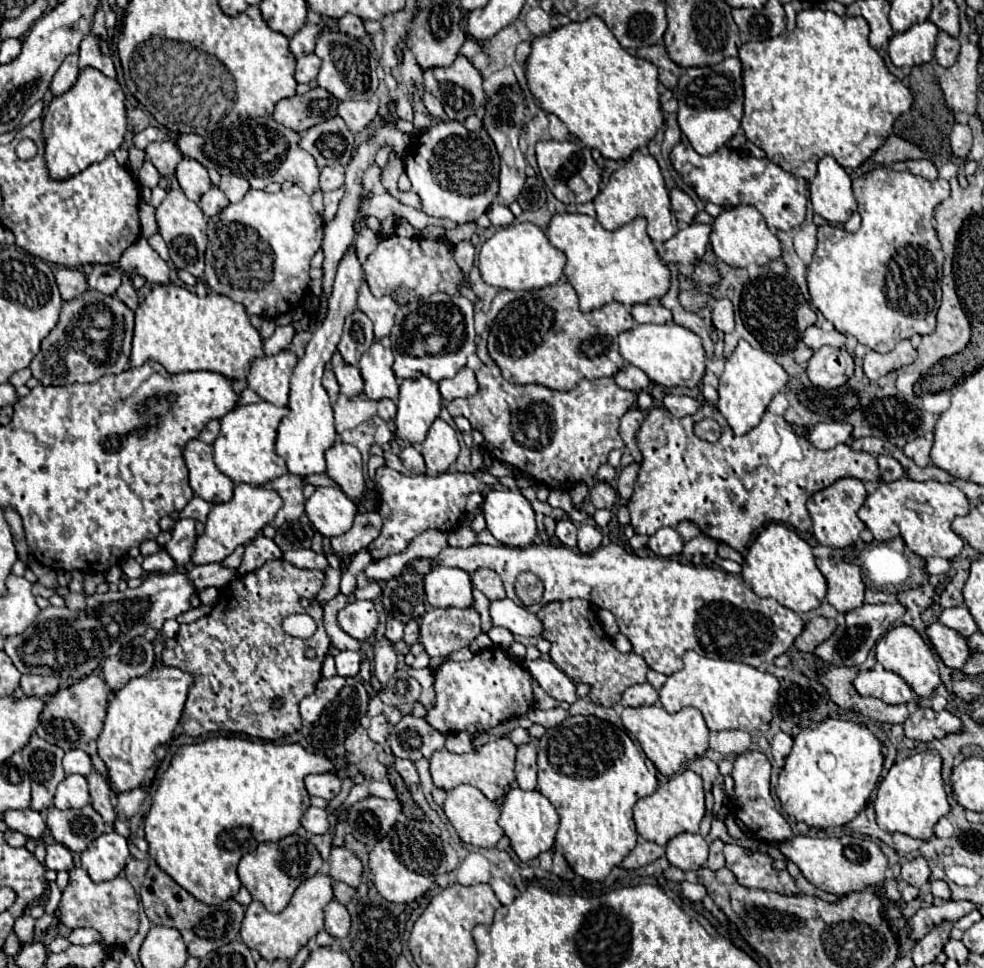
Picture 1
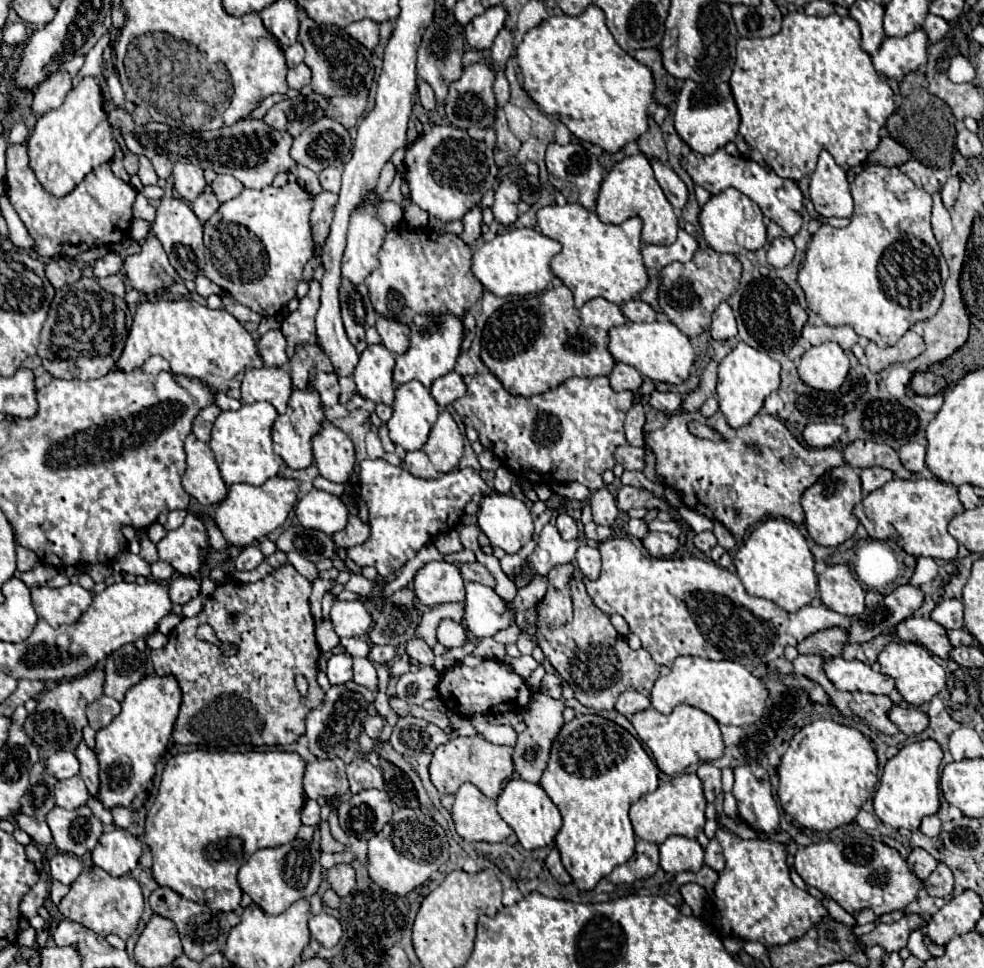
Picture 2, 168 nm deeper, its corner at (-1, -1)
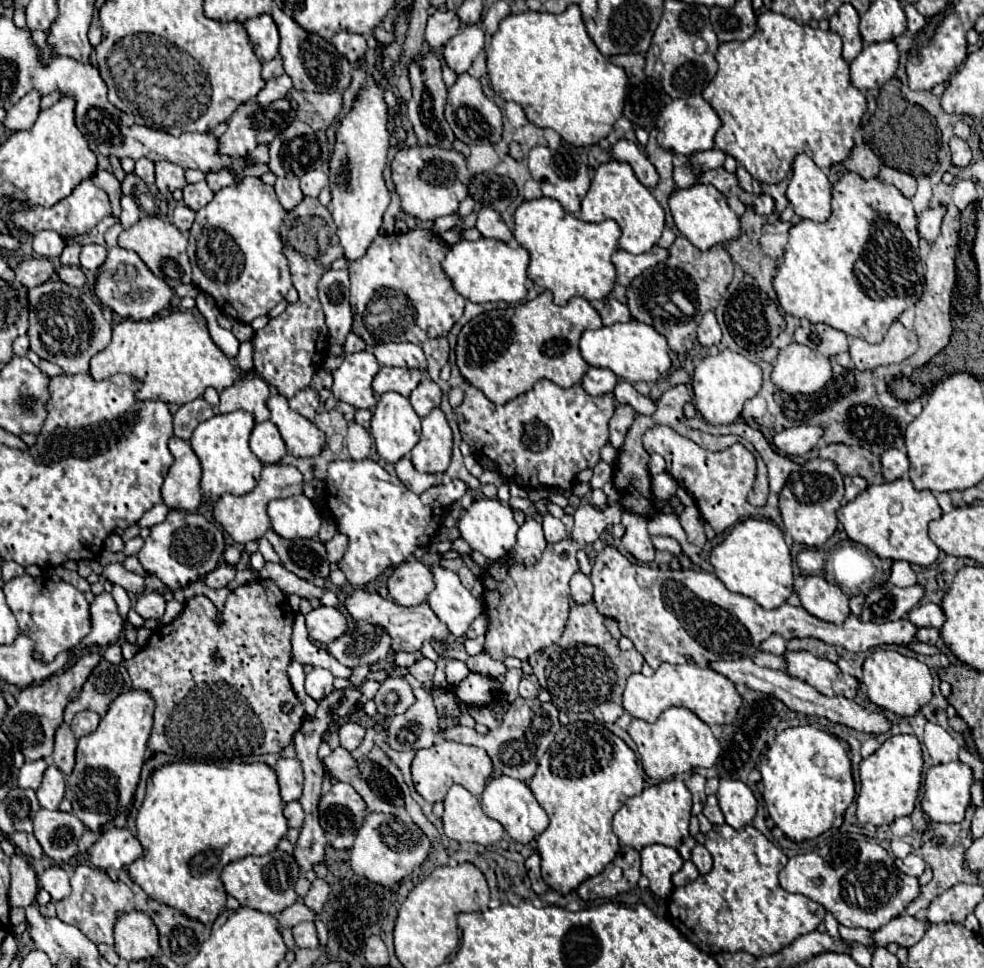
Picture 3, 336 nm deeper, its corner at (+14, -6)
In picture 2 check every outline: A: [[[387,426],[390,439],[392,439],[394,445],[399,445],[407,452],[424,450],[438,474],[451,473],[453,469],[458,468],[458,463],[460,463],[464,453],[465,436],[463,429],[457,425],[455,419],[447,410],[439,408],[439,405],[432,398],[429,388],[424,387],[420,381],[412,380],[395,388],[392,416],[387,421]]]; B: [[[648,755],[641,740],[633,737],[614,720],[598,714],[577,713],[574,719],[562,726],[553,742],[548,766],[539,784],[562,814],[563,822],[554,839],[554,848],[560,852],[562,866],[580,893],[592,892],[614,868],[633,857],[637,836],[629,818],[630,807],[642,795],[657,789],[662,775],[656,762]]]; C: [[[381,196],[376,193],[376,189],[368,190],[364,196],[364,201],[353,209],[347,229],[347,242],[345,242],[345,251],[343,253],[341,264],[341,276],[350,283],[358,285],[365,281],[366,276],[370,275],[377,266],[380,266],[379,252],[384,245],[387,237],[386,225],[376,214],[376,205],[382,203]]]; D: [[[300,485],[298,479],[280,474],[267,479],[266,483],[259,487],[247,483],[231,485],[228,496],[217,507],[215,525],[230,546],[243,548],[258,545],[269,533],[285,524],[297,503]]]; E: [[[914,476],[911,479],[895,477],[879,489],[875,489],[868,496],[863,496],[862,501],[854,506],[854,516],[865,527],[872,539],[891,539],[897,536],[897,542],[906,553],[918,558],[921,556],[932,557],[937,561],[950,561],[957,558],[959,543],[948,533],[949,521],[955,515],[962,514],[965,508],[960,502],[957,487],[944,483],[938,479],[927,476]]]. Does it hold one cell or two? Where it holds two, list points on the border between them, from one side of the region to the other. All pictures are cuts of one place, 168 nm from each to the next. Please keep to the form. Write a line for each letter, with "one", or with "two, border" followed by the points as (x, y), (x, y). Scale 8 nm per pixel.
A: two, border (440, 409), (437, 419), (431, 426), (427, 439), (422, 445), (423, 449)
B: one
C: one
D: one
E: one

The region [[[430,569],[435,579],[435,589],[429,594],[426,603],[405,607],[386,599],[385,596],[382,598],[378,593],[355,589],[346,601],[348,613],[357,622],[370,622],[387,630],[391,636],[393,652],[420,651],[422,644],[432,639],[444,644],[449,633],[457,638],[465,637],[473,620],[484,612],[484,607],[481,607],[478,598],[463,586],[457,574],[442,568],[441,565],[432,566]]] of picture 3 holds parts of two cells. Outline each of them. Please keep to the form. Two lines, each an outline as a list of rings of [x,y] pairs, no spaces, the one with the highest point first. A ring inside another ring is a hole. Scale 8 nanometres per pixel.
[[[432,566],[431,572],[435,579],[435,589],[429,594],[426,604],[447,626],[449,633],[457,638],[465,637],[473,620],[484,612],[476,598],[468,588],[463,586],[454,572]]]
[[[355,589],[346,601],[346,609],[355,621],[370,622],[387,630],[389,636],[391,636],[391,648],[393,652],[401,650],[405,652],[420,651],[422,644],[432,639],[444,644],[449,634],[447,626],[437,618],[437,615],[426,603],[405,607],[386,599],[385,596],[382,598],[378,593]]]

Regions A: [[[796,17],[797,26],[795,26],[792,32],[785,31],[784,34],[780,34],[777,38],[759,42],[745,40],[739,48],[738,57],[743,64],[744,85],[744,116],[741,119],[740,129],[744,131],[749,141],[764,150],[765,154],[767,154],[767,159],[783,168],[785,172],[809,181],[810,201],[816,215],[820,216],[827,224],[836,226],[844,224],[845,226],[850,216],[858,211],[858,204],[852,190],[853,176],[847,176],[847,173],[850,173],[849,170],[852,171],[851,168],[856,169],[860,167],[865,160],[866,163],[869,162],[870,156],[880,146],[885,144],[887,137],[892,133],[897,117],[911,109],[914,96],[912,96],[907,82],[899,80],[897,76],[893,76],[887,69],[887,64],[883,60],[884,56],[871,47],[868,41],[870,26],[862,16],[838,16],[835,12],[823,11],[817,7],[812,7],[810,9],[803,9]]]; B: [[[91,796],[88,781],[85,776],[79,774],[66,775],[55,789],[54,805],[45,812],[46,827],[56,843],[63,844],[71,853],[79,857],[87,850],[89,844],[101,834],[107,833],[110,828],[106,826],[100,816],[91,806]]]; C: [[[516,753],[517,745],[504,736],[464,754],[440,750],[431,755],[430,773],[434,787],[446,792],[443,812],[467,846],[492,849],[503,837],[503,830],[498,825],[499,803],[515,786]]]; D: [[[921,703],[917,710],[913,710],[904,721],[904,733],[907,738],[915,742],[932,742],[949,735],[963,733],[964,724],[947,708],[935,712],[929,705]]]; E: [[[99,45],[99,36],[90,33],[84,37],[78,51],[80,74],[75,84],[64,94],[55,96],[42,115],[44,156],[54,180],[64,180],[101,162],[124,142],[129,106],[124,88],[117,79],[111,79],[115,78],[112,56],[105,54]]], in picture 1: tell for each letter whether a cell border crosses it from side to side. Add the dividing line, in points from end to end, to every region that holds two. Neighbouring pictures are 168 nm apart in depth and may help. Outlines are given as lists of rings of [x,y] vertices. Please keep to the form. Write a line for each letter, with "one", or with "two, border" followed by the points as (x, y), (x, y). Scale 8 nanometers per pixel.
A: two, border (848, 170), (842, 167), (830, 155), (825, 155), (817, 163), (810, 181)
B: two, border (89, 803), (81, 807), (68, 809), (60, 809), (53, 805)
C: two, border (446, 792), (461, 783), (468, 783), (478, 788), (489, 799), (499, 802)
D: one
E: two, border (80, 69), (88, 66), (96, 67), (110, 78)

